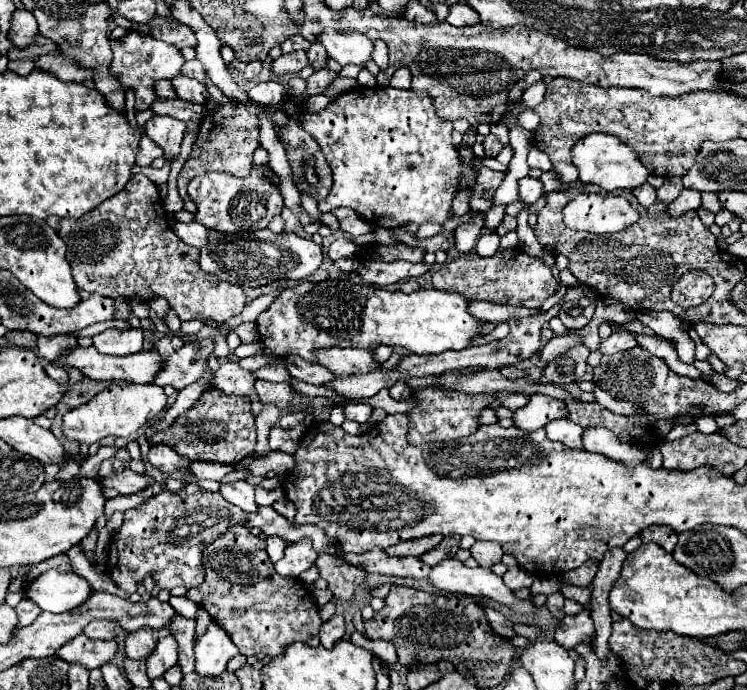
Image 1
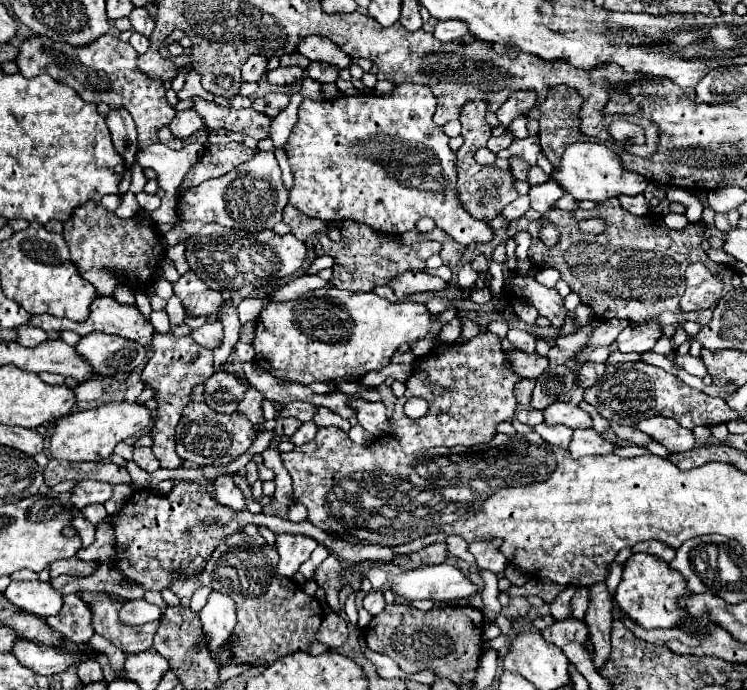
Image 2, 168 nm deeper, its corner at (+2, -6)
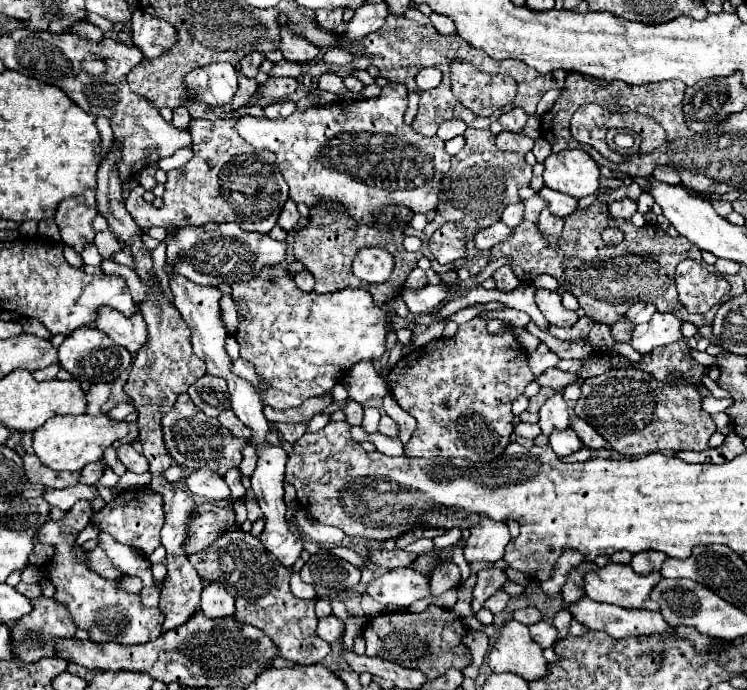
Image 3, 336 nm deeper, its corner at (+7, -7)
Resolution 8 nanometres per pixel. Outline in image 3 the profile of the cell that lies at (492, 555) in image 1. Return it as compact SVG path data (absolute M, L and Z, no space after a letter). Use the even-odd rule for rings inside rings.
M482 514L480 520L470 528L470 538L464 548L464 556L468 562L476 560L496 562L504 556L504 548L508 542L510 542L508 526Z

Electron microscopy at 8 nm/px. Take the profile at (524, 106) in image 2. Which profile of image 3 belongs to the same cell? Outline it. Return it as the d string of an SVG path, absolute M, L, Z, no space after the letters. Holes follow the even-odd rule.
M512 108L508 112L502 112L498 118L504 130L510 130L510 132L522 132L526 126L526 120L528 120L528 114L522 108Z

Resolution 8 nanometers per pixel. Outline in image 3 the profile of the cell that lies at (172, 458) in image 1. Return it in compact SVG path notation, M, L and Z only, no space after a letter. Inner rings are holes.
M130 444L120 446L116 454L118 454L118 460L126 466L126 470L132 470L136 474L142 474L148 470L148 460L142 454L138 454Z

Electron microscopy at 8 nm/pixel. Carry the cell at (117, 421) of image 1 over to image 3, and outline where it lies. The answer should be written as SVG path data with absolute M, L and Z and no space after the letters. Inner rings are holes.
M54 416L44 426L40 426L32 436L32 448L40 462L52 470L68 470L78 472L86 464L102 458L102 452L112 446L112 442L124 438L128 434L126 422L112 422L108 416Z

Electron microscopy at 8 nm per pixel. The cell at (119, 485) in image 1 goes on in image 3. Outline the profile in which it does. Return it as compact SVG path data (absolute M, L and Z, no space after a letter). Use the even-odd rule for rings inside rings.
M76 484L76 486L68 486L68 488L62 488L62 490L56 490L56 488L46 488L44 490L44 500L50 504L50 506L58 506L60 510L68 510L74 506L74 502L78 500L94 500L96 496L96 488L94 486L84 486L84 484Z

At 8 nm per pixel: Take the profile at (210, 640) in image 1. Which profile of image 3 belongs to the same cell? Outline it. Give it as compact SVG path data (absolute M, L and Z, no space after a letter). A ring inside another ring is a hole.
M210 582L202 592L202 610L208 618L226 618L234 614L234 596L222 582Z

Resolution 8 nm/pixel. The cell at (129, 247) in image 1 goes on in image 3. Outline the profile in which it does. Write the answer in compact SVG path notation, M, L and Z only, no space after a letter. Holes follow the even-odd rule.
M86 190L76 198L66 198L58 204L54 220L60 228L62 242L82 252L94 240L93 220L97 214L95 190Z

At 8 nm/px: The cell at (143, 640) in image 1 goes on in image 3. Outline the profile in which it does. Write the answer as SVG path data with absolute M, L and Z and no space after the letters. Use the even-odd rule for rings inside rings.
M88 500L76 502L62 520L48 520L36 532L36 542L54 546L54 556L48 564L48 578L56 588L54 600L68 608L76 628L90 634L90 640L100 642L120 642L120 644L144 644L156 640L162 634L164 612L160 608L144 608L140 594L126 592L116 580L106 580L86 564L86 550L76 546L78 534L86 528L92 518L92 508Z

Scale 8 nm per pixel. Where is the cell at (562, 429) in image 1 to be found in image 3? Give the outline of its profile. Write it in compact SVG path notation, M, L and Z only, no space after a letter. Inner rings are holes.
M554 394L552 398L548 398L542 408L540 408L540 428L542 434L550 436L552 428L568 428L570 420L568 420L568 404L564 402L562 394Z

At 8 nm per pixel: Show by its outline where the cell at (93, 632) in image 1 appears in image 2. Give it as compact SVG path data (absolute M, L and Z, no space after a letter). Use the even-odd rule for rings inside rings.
M145 599L129 601L119 611L119 619L123 625L143 625L143 623L155 621L159 617L161 617L161 609L157 605L147 603Z

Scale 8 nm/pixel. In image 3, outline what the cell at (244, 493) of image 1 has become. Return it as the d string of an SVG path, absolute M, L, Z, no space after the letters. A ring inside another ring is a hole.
M200 468L200 470L190 472L184 478L184 484L186 484L188 492L192 492L196 496L202 496L208 502L222 500L222 498L230 496L230 490L228 490L224 478L216 472L212 472L212 470L208 470L208 468Z

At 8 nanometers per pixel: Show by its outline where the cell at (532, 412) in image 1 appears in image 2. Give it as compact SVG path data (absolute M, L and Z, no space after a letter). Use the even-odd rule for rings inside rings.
M551 403L547 409L543 409L543 417L547 425L567 425L571 429L577 427L591 427L591 415L585 413L579 405L573 403Z

